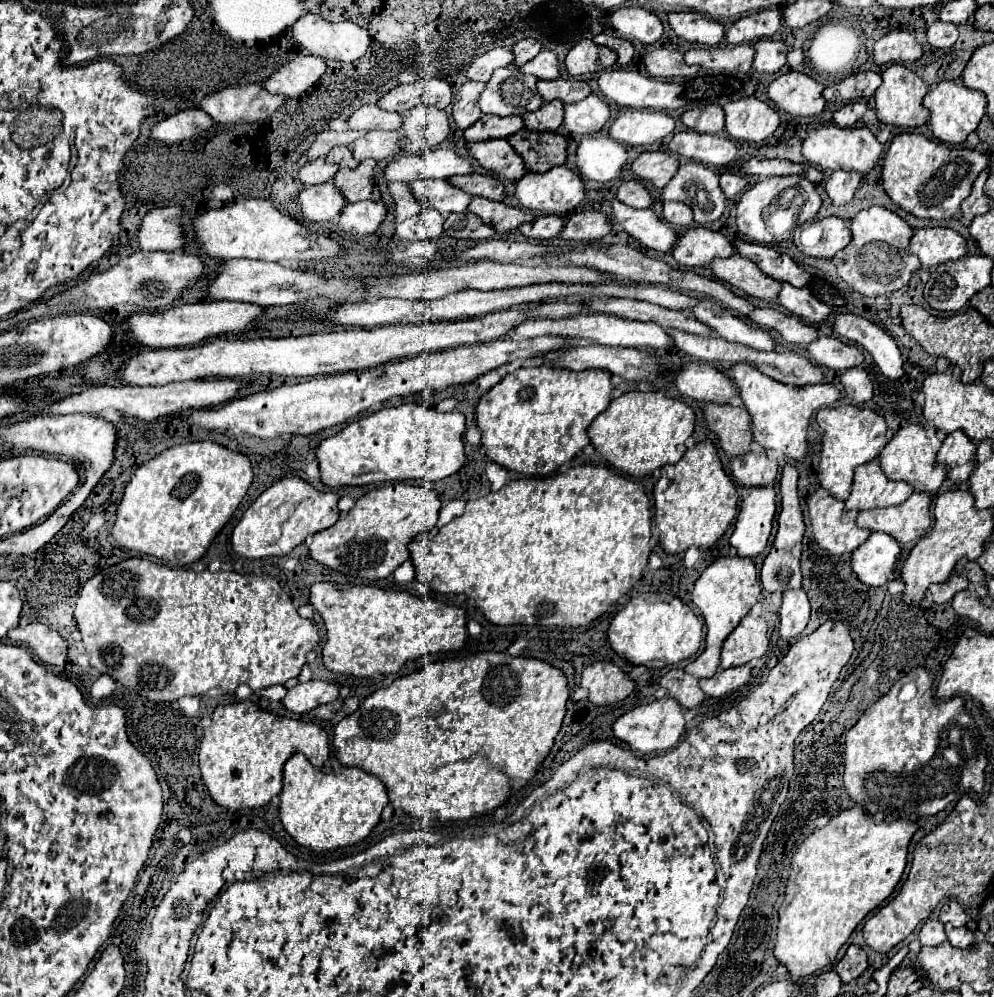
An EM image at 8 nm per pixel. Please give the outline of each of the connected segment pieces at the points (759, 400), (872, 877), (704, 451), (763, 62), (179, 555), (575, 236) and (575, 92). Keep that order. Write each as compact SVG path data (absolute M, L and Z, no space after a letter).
M737 363L731 365L731 373L735 385L739 387L741 399L751 413L753 419L753 437L763 449L775 449L785 453L793 461L803 461L807 457L807 427L811 415L819 409L833 405L839 399L839 389L825 383L825 385L811 385L811 387L791 387L785 383L777 383L775 379L767 377L759 369Z
M857 805L835 815L823 829L817 829L799 845L791 859L791 873L787 879L785 899L779 907L779 929L777 943L773 949L775 959L787 967L791 979L797 981L829 967L835 961L843 943L859 925L859 921L893 893L907 865L907 847L915 831L917 825L911 821L875 823Z
M705 439L687 449L683 459L661 469L661 479L653 489L655 525L659 529L661 547L667 553L681 553L691 545L713 545L737 515L737 489L727 477L715 445Z
M759 39L753 47L755 47L753 69L757 69L759 73L779 73L783 69L787 55L787 47L783 41Z
M191 441L171 447L155 459L143 463L131 477L117 507L113 537L127 549L165 559L169 565L189 565L207 551L215 535L231 519L253 481L251 461L237 449L227 449L213 441Z
M581 211L571 215L565 221L565 227L561 229L559 237L567 241L579 241L579 243L591 243L609 233L607 217L599 211Z
M551 79L551 81L537 81L537 91L543 101L561 99L563 103L575 103L585 99L591 89L581 79Z

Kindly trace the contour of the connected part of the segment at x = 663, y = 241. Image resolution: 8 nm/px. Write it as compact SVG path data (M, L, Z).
M617 199L611 201L611 213L613 219L627 231L631 237L635 237L643 247L669 253L679 229L671 227L669 223L663 223L653 209L633 209Z

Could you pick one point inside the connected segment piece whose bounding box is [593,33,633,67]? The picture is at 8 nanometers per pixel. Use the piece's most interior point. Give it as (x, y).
(624, 49)

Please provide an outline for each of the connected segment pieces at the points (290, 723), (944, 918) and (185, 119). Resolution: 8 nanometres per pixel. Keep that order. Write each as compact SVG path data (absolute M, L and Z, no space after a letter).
M239 701L213 711L211 727L205 729L201 741L199 767L215 803L229 809L263 807L281 791L281 767L293 753L303 753L315 767L321 767L329 757L327 731L317 723L263 711L253 701Z
M947 901L941 911L939 911L939 921L941 923L951 923L953 927L961 927L969 921L969 915L957 901Z
M185 109L175 115L169 115L151 127L151 137L163 143L177 143L197 133L209 129L213 125L211 117L201 109Z

